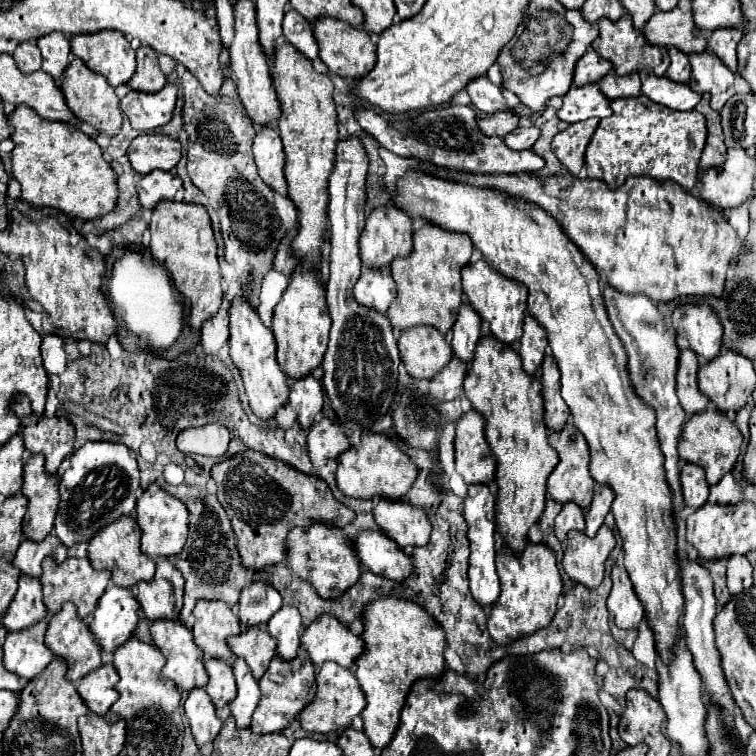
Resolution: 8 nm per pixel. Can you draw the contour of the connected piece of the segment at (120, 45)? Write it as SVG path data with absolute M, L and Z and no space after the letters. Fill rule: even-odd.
M101 30L95 34L77 34L71 50L93 72L103 74L111 86L125 84L135 70L135 50L117 30Z

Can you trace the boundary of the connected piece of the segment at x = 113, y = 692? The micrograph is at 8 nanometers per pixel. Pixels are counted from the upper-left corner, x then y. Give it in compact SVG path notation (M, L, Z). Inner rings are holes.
M103 664L77 682L77 692L81 694L81 698L85 700L91 712L105 716L107 710L119 698L119 692L115 688L117 682L119 682L119 676L117 676L115 666Z

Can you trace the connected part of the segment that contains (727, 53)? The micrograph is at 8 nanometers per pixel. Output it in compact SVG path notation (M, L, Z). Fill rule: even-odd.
M717 30L711 34L707 46L711 48L713 54L717 54L717 58L735 74L739 76L739 68L737 68L737 44L741 40L741 30Z

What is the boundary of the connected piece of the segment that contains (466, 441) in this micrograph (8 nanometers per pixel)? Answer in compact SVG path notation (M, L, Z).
M475 410L457 420L455 470L467 484L489 484L495 480L497 460L491 456L491 448L485 438L483 416Z

